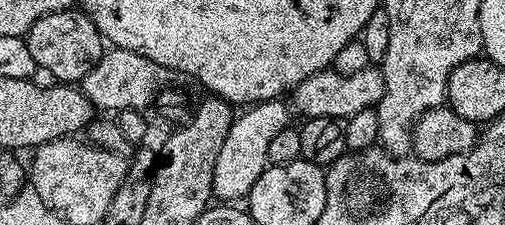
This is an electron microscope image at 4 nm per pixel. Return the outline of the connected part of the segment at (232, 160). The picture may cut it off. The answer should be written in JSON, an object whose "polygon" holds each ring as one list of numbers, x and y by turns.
{"polygon":[[284,100,258,101,250,104,246,113,238,112,231,123,231,131,227,131,227,140,219,150,215,159,213,172,213,197,221,203,237,203,248,198,251,187,255,187,255,179,263,175,269,165,267,146,271,138,279,135,279,131,290,128,289,113,291,109]]}

